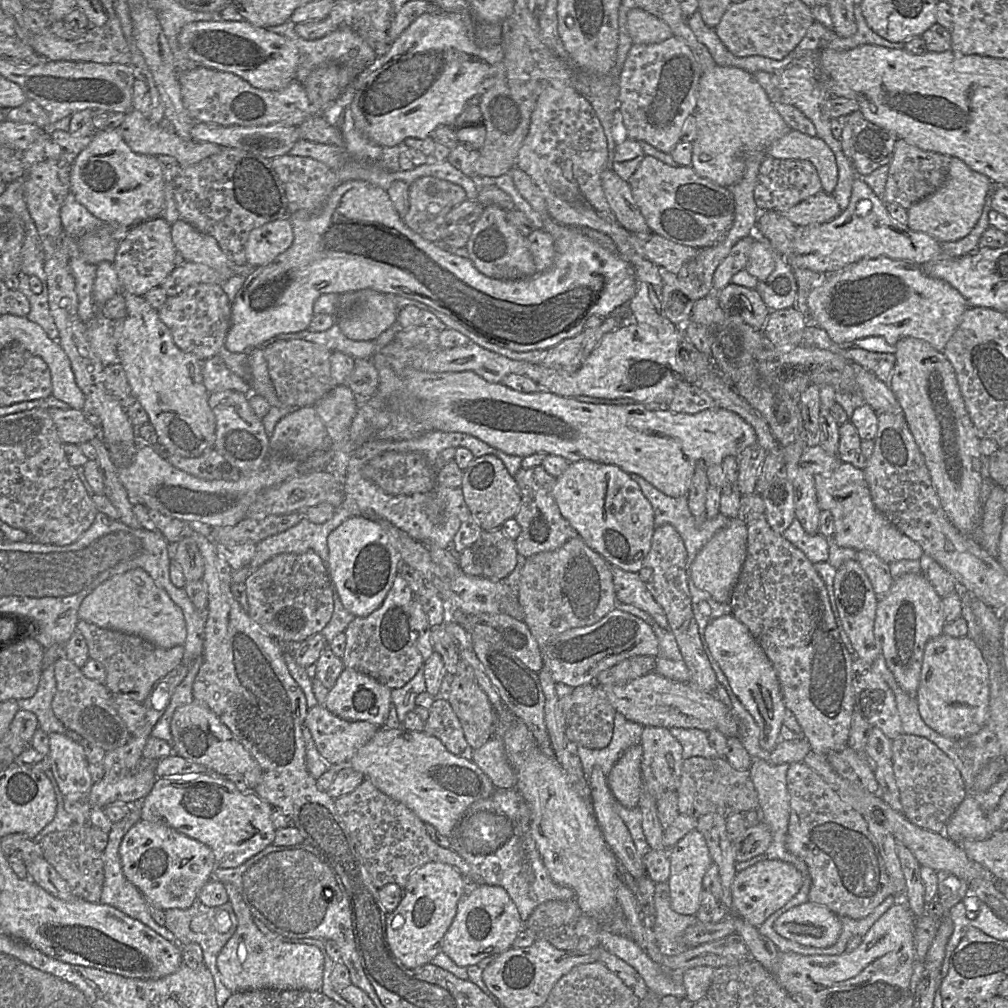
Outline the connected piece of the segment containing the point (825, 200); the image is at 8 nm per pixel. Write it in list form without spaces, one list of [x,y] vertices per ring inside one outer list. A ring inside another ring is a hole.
[[[821,191],[787,210],[776,212],[797,227],[806,227],[828,222],[837,217],[841,210],[831,194]]]

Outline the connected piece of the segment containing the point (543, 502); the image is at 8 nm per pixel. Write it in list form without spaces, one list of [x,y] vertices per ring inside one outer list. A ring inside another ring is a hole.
[[[543,466],[529,469],[521,467],[514,478],[521,492],[521,503],[514,517],[521,528],[520,535],[515,540],[519,555],[528,558],[540,552],[554,551],[578,536],[575,529],[563,518],[554,500],[553,487],[556,478],[547,473]]]

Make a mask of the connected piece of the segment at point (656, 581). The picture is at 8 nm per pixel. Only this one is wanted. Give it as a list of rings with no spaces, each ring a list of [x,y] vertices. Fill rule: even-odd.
[[[664,524],[655,528],[651,548],[644,558],[638,574],[666,615],[669,629],[673,633],[683,660],[688,667],[689,682],[701,691],[715,694],[718,681],[705,654],[698,624],[694,617],[692,598],[688,587],[689,575],[686,570],[686,559],[687,551],[679,533],[672,525]]]

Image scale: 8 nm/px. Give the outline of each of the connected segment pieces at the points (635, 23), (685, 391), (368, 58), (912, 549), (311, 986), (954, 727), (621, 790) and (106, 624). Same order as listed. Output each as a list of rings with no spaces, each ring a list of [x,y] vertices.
[[[635,6],[628,12],[627,29],[633,44],[657,44],[673,36],[665,22]]]
[[[682,382],[676,387],[672,401],[667,404],[667,409],[673,412],[688,414],[713,407],[716,407],[714,399],[703,389],[688,382]]]
[[[291,19],[277,26],[270,26],[266,29],[270,32],[288,38],[300,52],[300,61],[296,71],[296,79],[303,84],[307,76],[316,67],[331,63],[352,66],[364,71],[377,58],[376,52],[353,30],[342,28],[314,40],[305,40],[294,30],[295,23]]]
[[[842,462],[832,473],[814,476],[818,506],[831,513],[834,521],[832,538],[838,546],[856,551],[870,550],[887,564],[919,560],[924,555],[915,541],[901,533],[874,506],[863,470]]]
[[[224,886],[238,925],[217,957],[222,984],[231,992],[259,989],[321,991],[324,961],[319,948],[286,941],[274,933],[263,934],[235,886]]]
[[[945,634],[928,641],[924,649],[916,699],[923,721],[939,734],[960,739],[979,732],[990,711],[990,679],[988,664],[976,643],[968,637],[955,638]]]
[[[641,743],[631,746],[615,763],[607,776],[614,798],[626,808],[638,807],[642,793]]]
[[[142,568],[128,570],[101,583],[82,601],[78,617],[100,628],[140,636],[162,649],[183,646],[186,639],[182,610]]]

